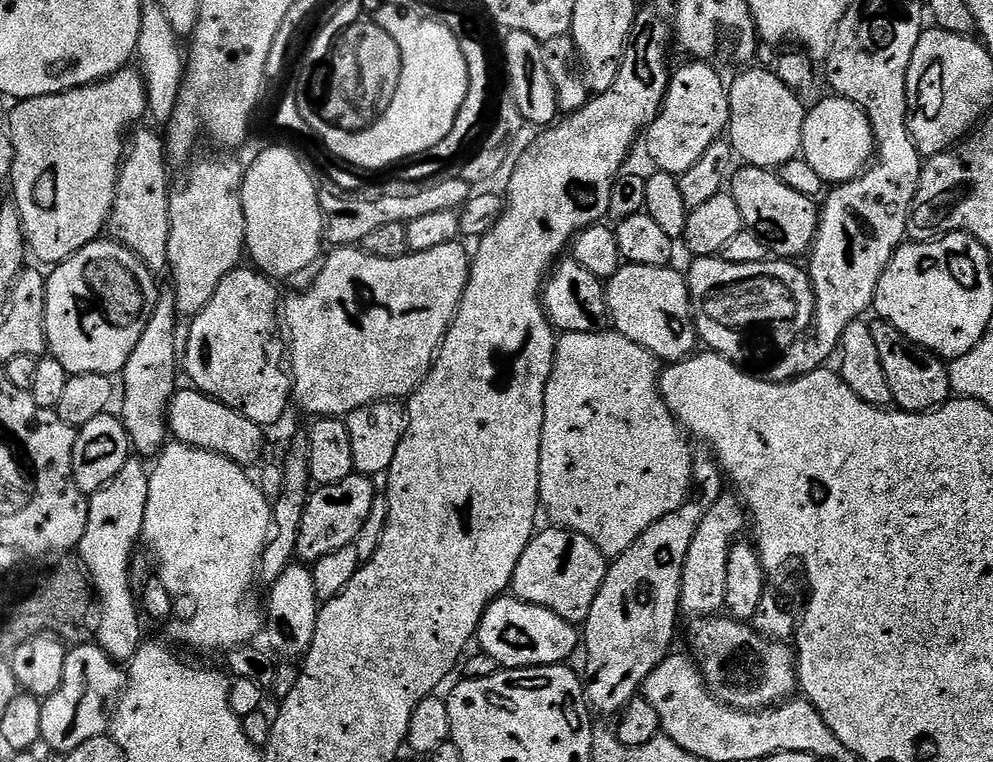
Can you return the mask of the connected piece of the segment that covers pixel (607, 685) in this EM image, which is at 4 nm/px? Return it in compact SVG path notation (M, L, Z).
M707 446L697 447L692 457L692 486L688 499L682 506L678 506L678 510L666 514L666 518L658 518L654 526L646 529L622 555L611 561L606 578L598 590L598 598L594 598L594 606L590 606L588 619L582 625L582 680L586 685L586 699L593 713L601 712L609 718L615 717L643 689L644 679L673 651L676 616L681 615L680 587L686 550L690 550L694 530L698 530L698 522L702 522L704 511L714 506L714 502L718 502L718 498L725 495L725 492L726 477L720 471L716 455Z

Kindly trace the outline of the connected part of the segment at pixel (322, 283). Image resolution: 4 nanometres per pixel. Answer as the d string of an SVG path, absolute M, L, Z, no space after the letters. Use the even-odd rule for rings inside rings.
M460 242L434 246L434 250L425 252L409 252L406 256L371 256L360 246L336 246L331 251L332 253L328 252L323 257L322 263L319 265L320 273L313 278L312 285L305 292L290 297L285 304L284 301L282 304L282 328L286 333L286 356L290 361L292 378L291 399L294 401L295 407L297 404L302 411L309 412L309 417L312 418L326 416L344 418L349 412L358 410L367 404L400 402L411 396L432 369L432 362L436 359L436 353L440 351L444 335L448 333L448 328L451 326L453 318L456 317L456 311L460 309L460 299L468 281L470 267L469 249L467 252Z

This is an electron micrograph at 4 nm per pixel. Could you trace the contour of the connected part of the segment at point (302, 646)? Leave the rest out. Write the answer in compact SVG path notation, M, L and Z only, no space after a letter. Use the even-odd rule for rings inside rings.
M300 562L289 564L288 568L282 570L282 574L271 584L269 592L272 593L268 596L266 623L262 628L263 635L265 637L268 635L267 647L277 657L284 656L280 658L303 657L314 638L314 626L321 605L321 601L316 599L312 568Z

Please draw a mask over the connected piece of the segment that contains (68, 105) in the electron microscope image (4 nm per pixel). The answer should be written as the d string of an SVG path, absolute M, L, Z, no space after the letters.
M129 66L121 68L113 76L107 76L105 80L100 80L96 84L87 84L81 88L71 88L62 94L50 94L42 98L30 98L21 100L11 105L8 113L8 134L12 137L12 175L10 177L10 196L13 196L14 207L20 214L20 229L24 232L24 242L29 253L32 252L41 260L41 265L55 266L63 264L70 259L78 250L82 250L86 245L101 239L102 233L108 226L108 215L112 212L114 198L116 197L116 187L120 181L120 165L124 162L126 155L126 133L133 126L139 125L140 119L148 112L148 91L144 85L144 78L135 67Z

